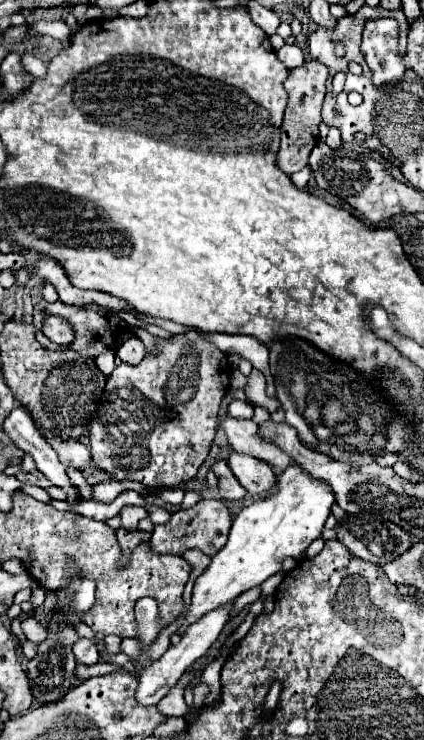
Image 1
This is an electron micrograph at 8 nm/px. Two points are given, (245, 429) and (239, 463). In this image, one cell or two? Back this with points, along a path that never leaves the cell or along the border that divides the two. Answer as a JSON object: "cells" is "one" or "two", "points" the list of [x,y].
{"cells":"two","points":[[231,447],[238,452],[251,454],[271,464],[276,474]]}

